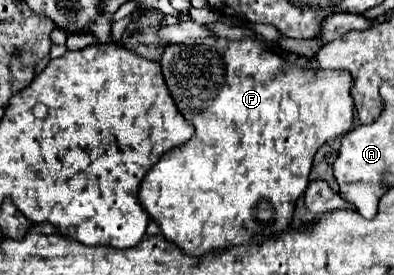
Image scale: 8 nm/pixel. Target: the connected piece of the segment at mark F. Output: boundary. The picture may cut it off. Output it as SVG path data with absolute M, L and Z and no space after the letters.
M204 38L204 40L198 40L198 46L168 44L168 46L164 46L164 52L160 56L160 66L162 66L166 86L168 86L178 110L196 128L194 138L190 138L186 144L180 144L180 146L168 150L158 160L158 164L152 166L148 176L144 176L140 192L138 192L140 204L150 214L150 218L158 222L158 226L162 228L162 234L168 240L176 242L184 252L188 252L192 256L202 256L204 252L210 252L210 250L224 250L224 248L238 246L238 244L250 244L250 242L254 242L254 236L264 238L264 236L276 234L280 230L286 230L290 220L292 220L294 204L304 194L304 190L308 186L308 174L310 174L312 158L314 158L316 150L326 140L342 136L342 134L352 130L352 122L354 122L354 100L350 94L352 92L352 74L344 72L344 70L298 68L298 66L290 64L282 54L274 52L264 40L258 40L258 38L244 38L238 42L228 42L222 38Z

